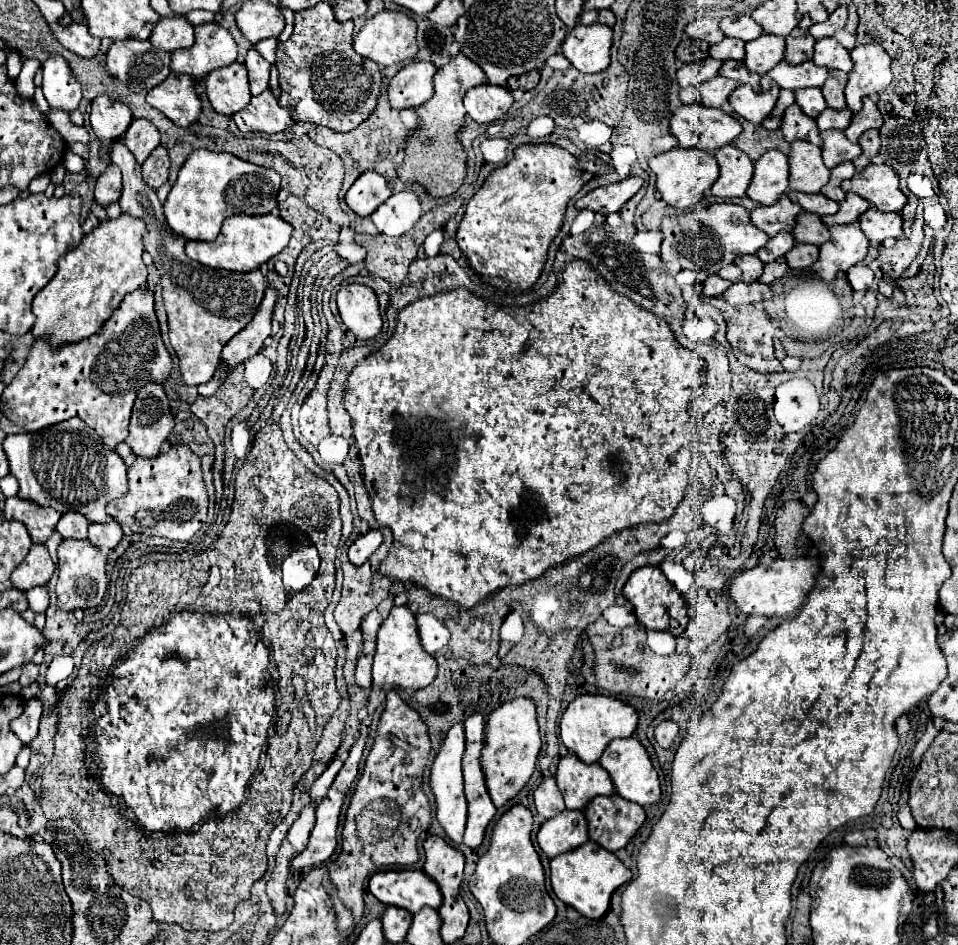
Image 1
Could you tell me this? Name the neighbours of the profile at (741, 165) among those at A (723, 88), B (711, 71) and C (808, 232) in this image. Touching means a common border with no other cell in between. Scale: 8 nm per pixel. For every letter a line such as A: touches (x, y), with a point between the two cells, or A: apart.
A: apart
B: apart
C: apart

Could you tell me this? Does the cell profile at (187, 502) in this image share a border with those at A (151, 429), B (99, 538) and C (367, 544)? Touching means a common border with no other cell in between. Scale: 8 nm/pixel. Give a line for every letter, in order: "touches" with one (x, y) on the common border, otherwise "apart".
A: touches (146, 456)
B: touches (118, 522)
C: apart

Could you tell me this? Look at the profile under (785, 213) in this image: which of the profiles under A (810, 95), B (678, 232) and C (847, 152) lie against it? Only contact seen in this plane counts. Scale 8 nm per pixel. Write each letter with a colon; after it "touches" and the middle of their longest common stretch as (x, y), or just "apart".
A: apart
B: touches (757, 226)
C: apart

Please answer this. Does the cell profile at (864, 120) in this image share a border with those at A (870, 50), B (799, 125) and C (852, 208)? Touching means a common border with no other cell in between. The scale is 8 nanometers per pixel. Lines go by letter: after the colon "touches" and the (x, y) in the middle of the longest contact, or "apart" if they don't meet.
A: touches (862, 104)
B: apart
C: apart

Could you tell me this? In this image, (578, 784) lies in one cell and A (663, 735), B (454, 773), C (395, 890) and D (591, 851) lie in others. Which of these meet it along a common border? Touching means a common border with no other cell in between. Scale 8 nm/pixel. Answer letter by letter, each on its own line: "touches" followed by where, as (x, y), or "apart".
A: apart
B: apart
C: apart
D: apart

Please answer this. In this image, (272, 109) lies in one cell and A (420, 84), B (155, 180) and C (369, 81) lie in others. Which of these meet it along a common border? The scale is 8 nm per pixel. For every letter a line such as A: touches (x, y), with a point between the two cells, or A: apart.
A: apart
B: apart
C: touches (285, 107)

